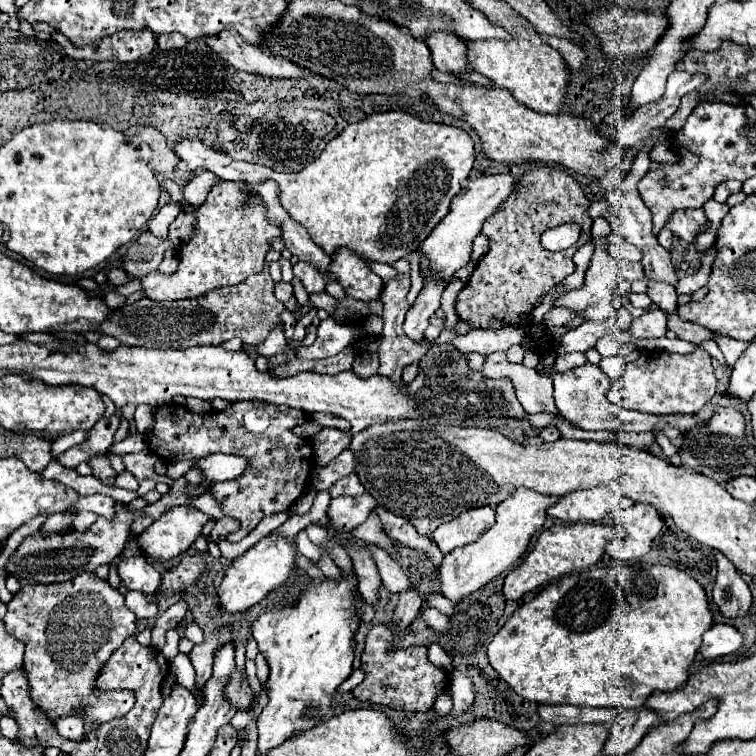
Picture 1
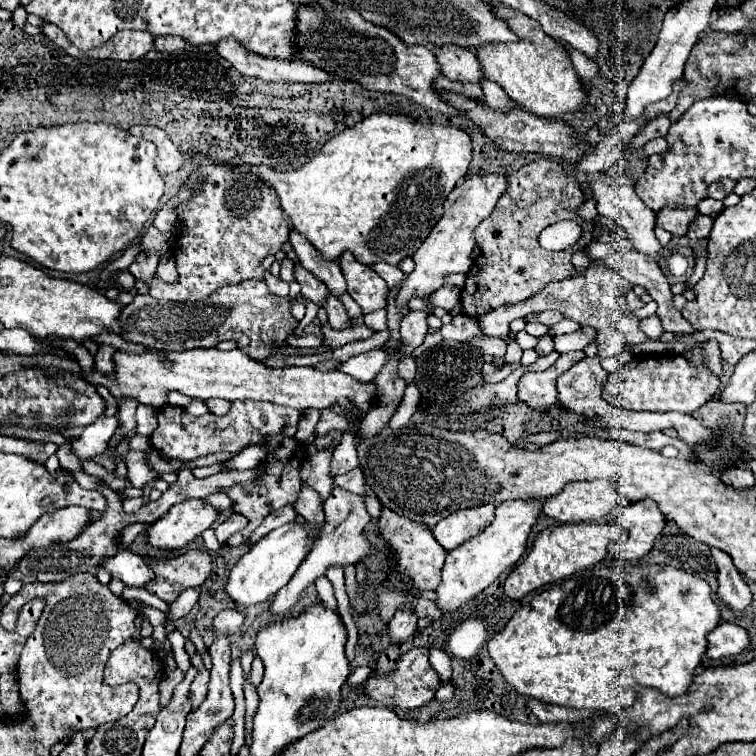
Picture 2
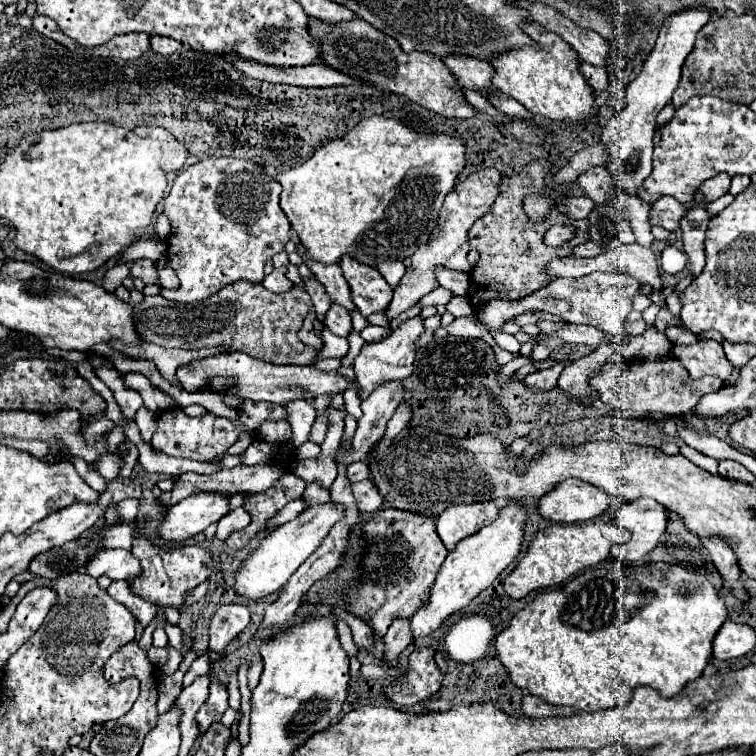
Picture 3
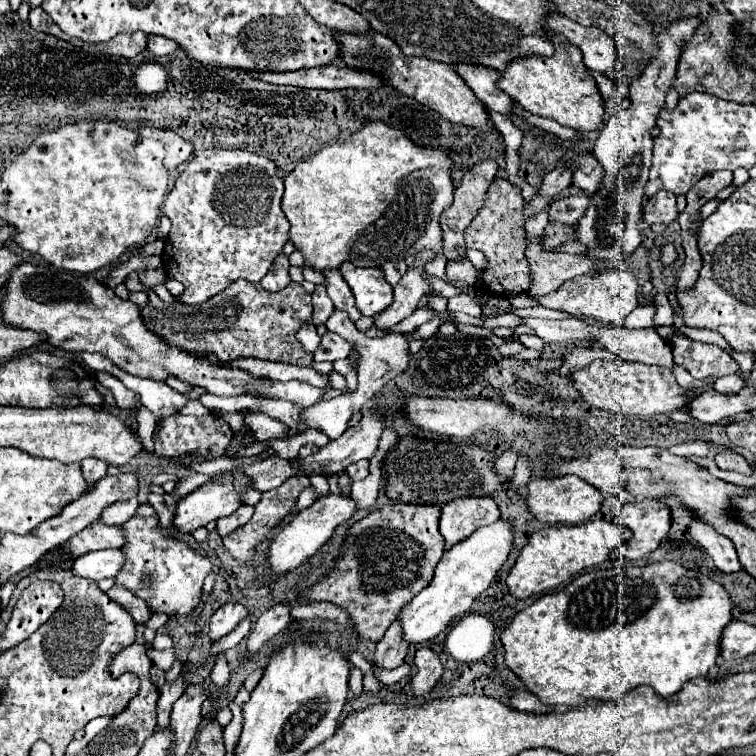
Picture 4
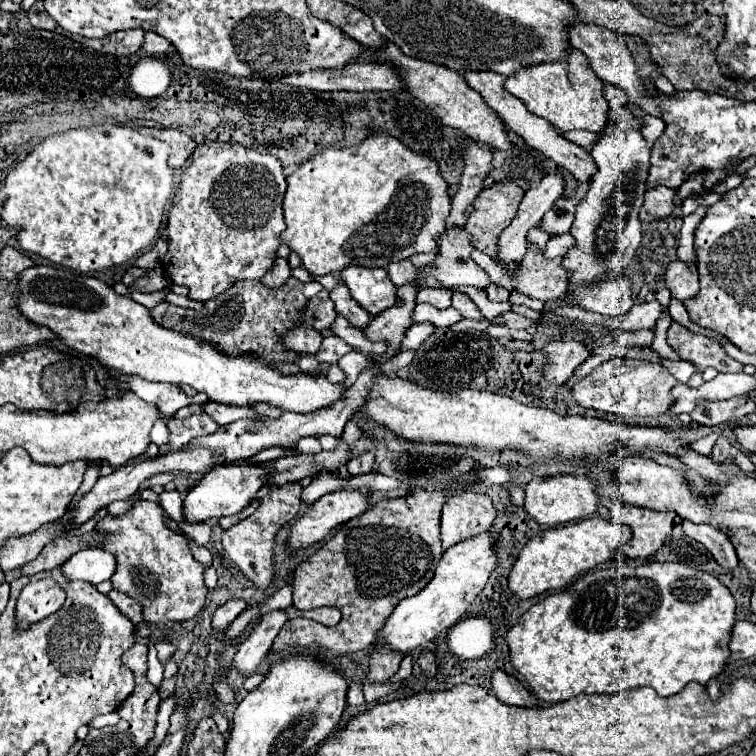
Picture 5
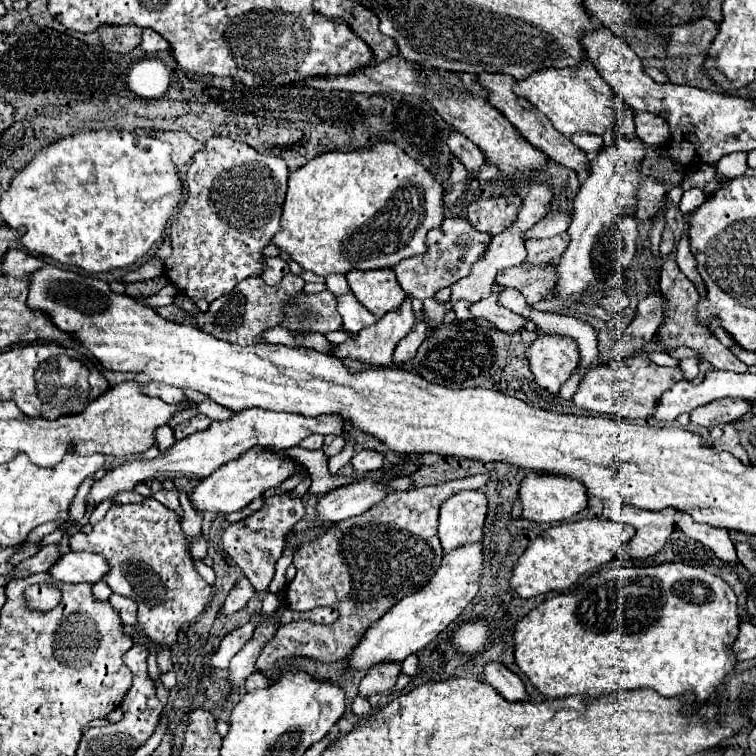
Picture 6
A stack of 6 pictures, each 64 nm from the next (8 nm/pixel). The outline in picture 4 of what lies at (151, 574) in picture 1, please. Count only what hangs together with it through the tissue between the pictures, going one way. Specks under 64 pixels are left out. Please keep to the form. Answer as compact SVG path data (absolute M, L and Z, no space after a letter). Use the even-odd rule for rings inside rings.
M96 550L76 556L72 560L70 572L80 578L88 578L100 582L104 578L114 578L120 572L124 562L124 554L120 550Z

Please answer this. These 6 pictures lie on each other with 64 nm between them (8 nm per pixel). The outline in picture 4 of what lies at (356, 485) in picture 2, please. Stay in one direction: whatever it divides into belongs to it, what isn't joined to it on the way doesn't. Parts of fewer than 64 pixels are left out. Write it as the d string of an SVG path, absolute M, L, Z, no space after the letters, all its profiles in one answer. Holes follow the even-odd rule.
M358 460L356 464L350 464L346 468L346 474L350 476L350 480L362 480L368 476L368 466L370 466L370 460Z

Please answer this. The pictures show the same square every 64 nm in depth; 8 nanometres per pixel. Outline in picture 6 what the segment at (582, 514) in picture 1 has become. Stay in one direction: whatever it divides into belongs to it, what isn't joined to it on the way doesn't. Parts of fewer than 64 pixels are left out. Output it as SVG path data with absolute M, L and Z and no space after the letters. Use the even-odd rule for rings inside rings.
M536 472L528 474L522 480L518 488L518 498L522 502L522 516L532 522L562 522L578 514L580 510L584 510L588 504L586 488L580 482L568 480L564 476L548 476L548 474L536 474Z

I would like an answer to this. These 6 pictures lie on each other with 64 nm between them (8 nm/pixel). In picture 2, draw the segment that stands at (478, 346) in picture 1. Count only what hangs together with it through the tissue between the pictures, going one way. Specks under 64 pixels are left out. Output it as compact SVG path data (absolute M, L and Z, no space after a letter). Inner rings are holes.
M474 338L470 340L472 346L480 346L480 350L484 350L484 354L490 354L490 356L500 356L504 358L506 354L506 342L500 340L500 338Z

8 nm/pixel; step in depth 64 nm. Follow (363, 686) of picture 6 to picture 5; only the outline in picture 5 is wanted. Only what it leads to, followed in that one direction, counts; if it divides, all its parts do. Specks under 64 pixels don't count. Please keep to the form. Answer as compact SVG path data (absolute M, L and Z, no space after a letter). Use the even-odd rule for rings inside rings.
M372 652L370 672L368 672L366 678L370 682L386 684L398 672L400 662L402 662L402 656L392 656L392 652Z

